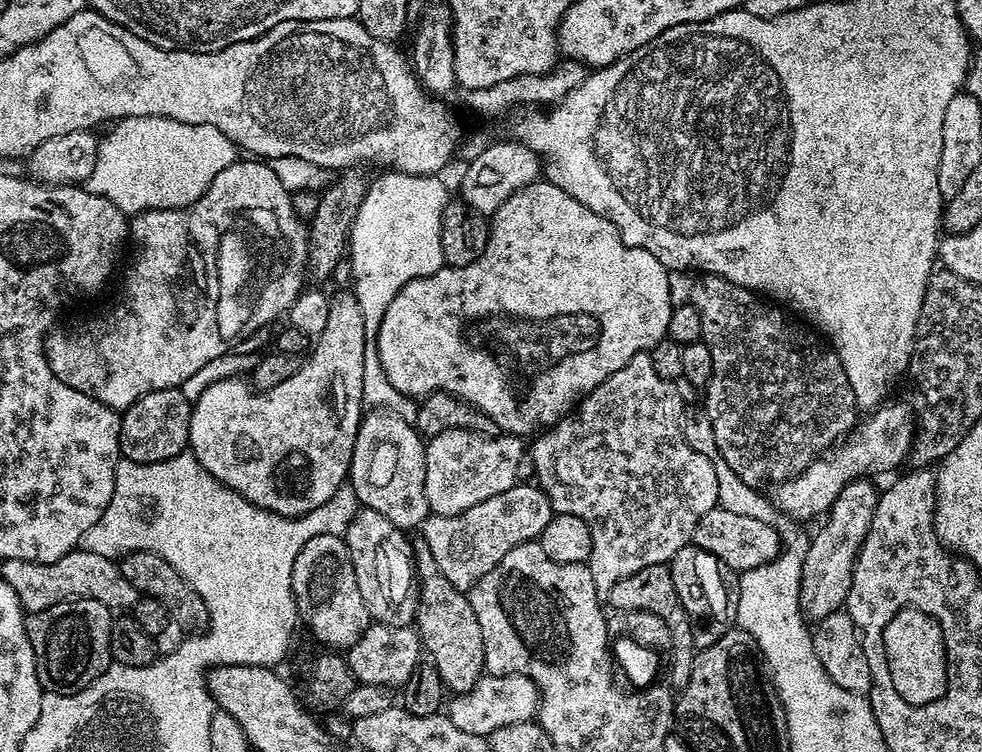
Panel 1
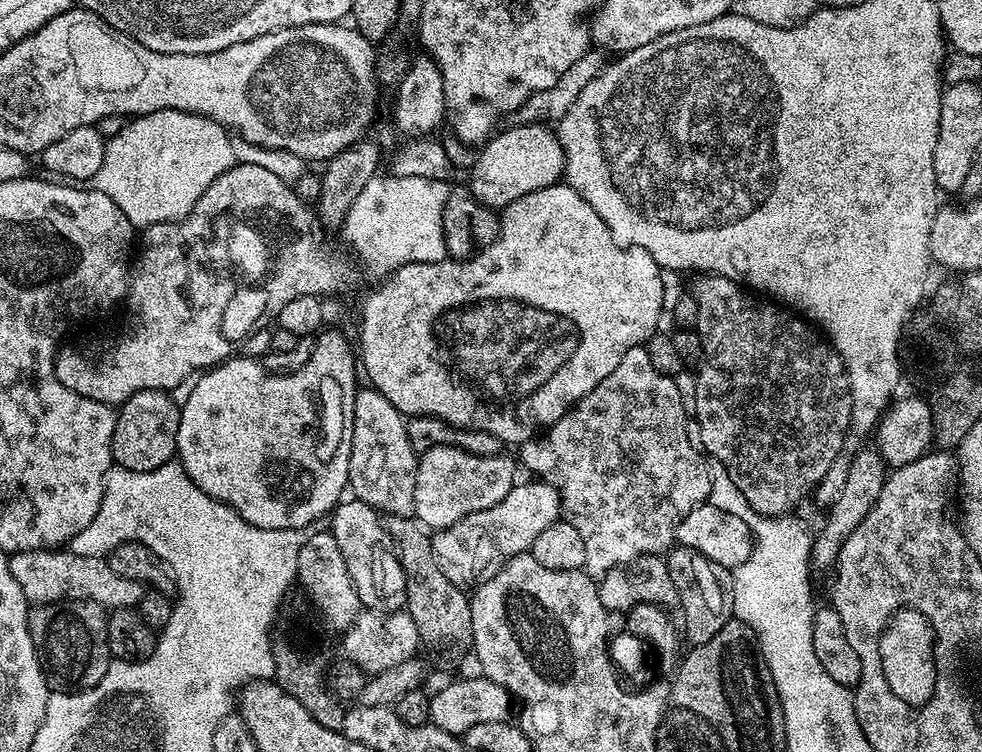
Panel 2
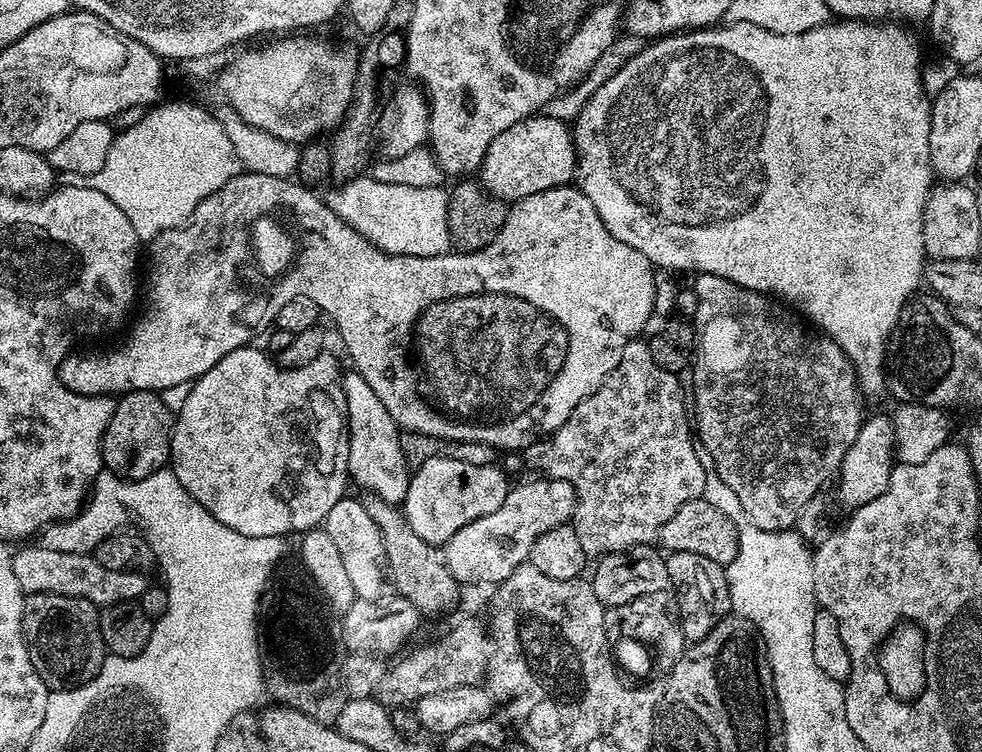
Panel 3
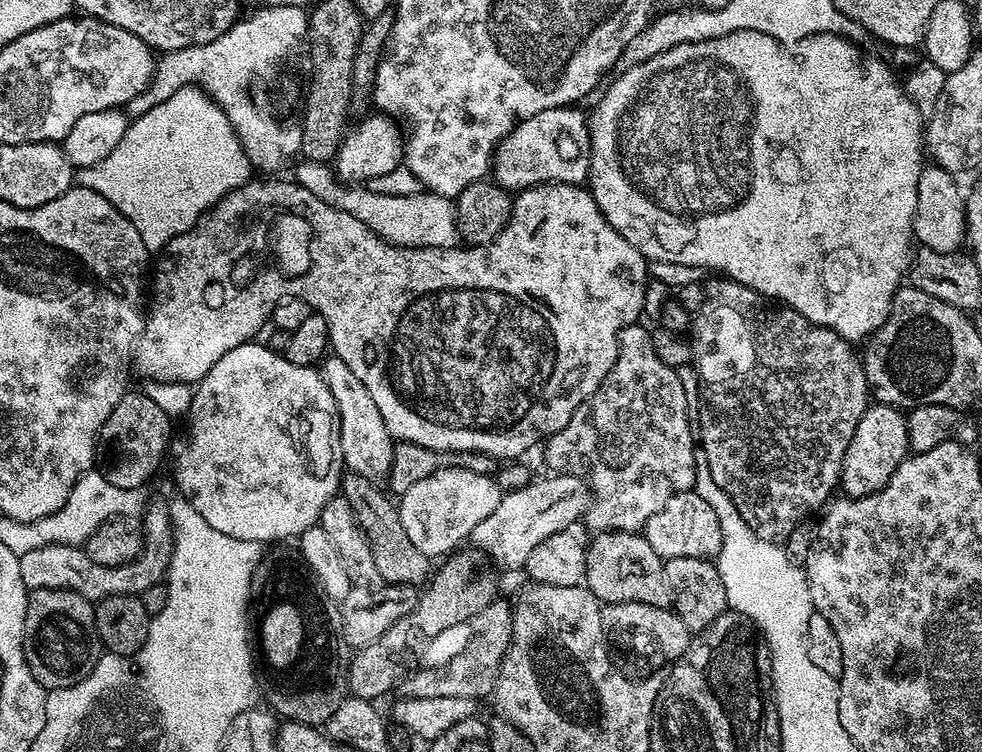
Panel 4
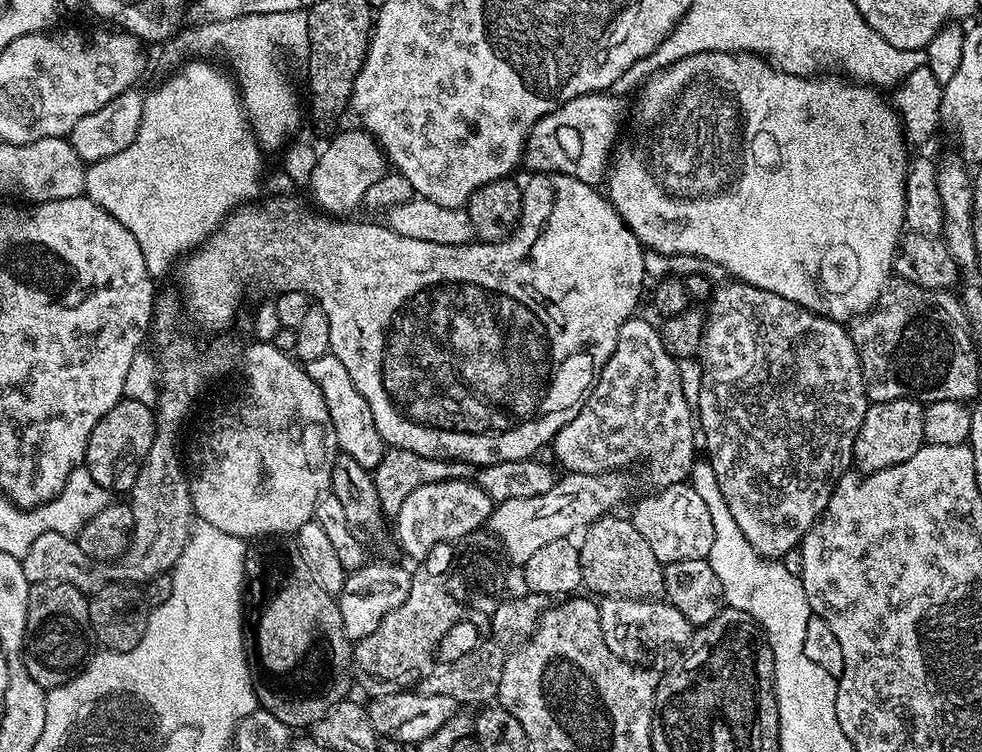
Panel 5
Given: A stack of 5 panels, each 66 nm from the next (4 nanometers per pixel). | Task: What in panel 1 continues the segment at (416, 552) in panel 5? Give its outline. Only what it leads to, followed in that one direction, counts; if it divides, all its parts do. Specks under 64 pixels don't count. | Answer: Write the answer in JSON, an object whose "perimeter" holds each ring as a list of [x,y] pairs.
{"perimeter":[[[448,430],[425,443],[426,502],[429,513],[437,516],[462,514],[502,490],[510,490],[517,482],[520,463],[526,460],[526,444],[521,437],[507,434],[482,436],[478,432]]]}

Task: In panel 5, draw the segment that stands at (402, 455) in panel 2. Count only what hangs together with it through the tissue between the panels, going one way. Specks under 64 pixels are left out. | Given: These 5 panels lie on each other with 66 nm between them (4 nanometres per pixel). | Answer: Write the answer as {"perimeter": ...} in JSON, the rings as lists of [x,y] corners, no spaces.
{"perimeter":[[[331,354],[322,358],[314,358],[314,362],[306,365],[308,377],[322,390],[322,398],[326,402],[326,410],[330,412],[330,422],[334,426],[336,447],[343,455],[354,458],[358,466],[375,470],[378,462],[382,462],[386,451],[384,439],[378,434],[378,426],[374,426],[374,414],[370,414],[370,406],[366,406],[366,398],[358,394],[350,374],[346,374],[346,366],[338,362]]]}

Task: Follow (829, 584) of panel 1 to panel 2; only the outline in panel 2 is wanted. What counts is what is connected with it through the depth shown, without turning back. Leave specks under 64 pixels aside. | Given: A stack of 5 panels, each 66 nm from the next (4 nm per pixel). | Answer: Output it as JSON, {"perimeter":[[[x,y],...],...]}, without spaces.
{"perimeter":[[[875,447],[864,448],[852,460],[852,465],[848,468],[848,477],[844,480],[844,485],[840,488],[840,493],[836,496],[836,501],[832,504],[832,509],[828,512],[828,517],[824,520],[824,529],[815,533],[812,541],[812,567],[831,569],[835,565],[838,554],[850,534],[862,526],[862,520],[878,502],[878,494],[882,494],[882,486],[886,479],[886,465],[883,456]]]}

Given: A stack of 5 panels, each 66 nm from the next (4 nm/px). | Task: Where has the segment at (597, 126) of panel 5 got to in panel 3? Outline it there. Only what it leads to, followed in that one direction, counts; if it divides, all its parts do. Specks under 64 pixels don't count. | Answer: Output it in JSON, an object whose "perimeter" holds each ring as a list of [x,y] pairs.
{"perimeter":[[[537,114],[535,116],[528,116],[522,122],[514,122],[514,126],[509,126],[508,129],[502,130],[502,134],[498,134],[498,138],[494,138],[494,142],[490,142],[490,146],[486,146],[486,154],[484,161],[480,163],[478,169],[479,183],[484,185],[484,188],[492,196],[505,202],[515,202],[526,198],[530,194],[538,194],[538,190],[550,190],[551,188],[562,188],[573,183],[576,174],[576,141],[572,138],[572,128],[569,125],[564,125],[562,121],[556,116],[544,116],[548,114]]]}

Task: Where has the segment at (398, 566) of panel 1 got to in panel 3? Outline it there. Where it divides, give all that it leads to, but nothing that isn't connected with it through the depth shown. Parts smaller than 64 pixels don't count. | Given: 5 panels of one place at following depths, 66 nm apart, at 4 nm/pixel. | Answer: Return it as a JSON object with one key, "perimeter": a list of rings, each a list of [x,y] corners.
{"perimeter":[[[344,495],[338,502],[334,502],[334,507],[330,509],[330,514],[326,514],[322,527],[334,541],[334,547],[342,557],[342,563],[346,565],[346,574],[354,586],[357,597],[362,600],[385,599],[390,592],[390,581],[382,534],[378,526],[374,526],[374,518],[366,514],[363,503],[359,499],[351,500],[351,495]]]}

